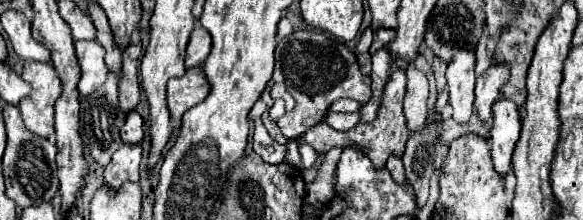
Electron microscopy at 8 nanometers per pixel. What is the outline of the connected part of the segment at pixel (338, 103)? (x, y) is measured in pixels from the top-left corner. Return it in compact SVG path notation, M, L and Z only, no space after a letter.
M336 99L332 105L330 105L330 111L348 111L348 113L354 113L358 111L360 105L352 99Z

